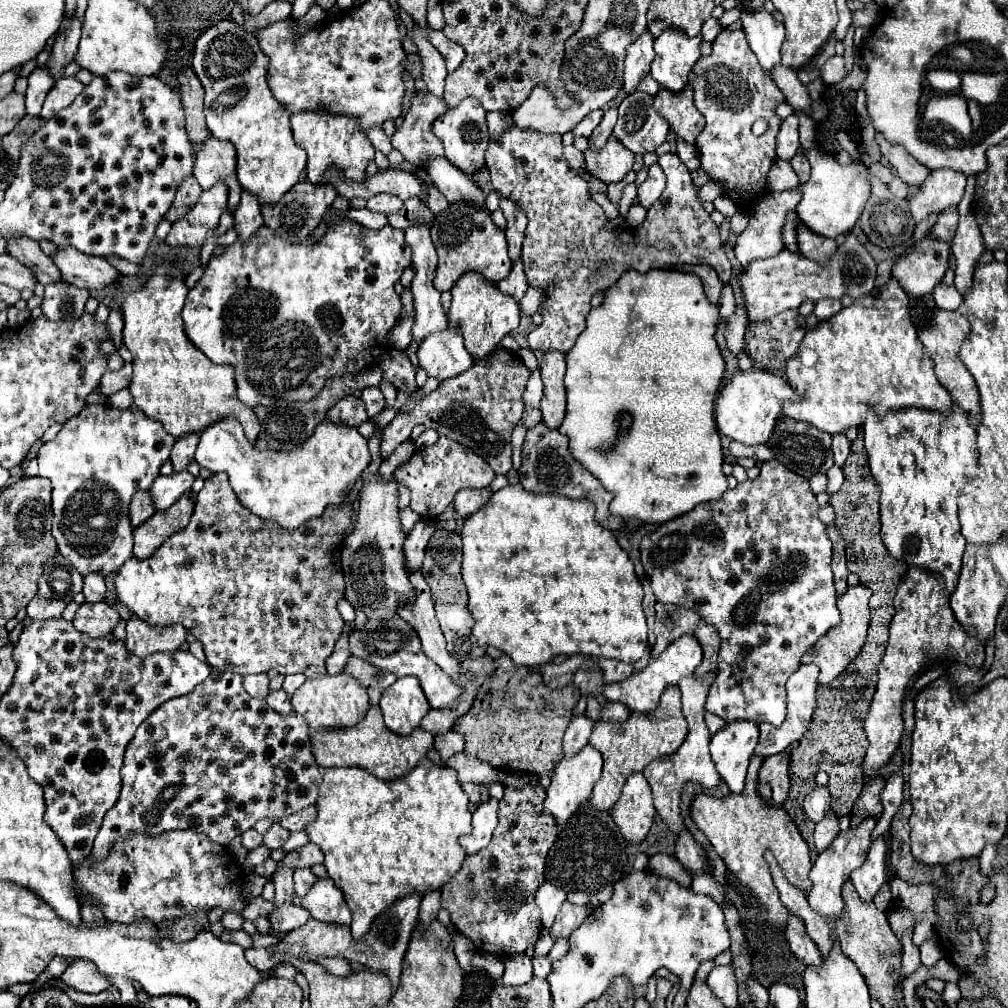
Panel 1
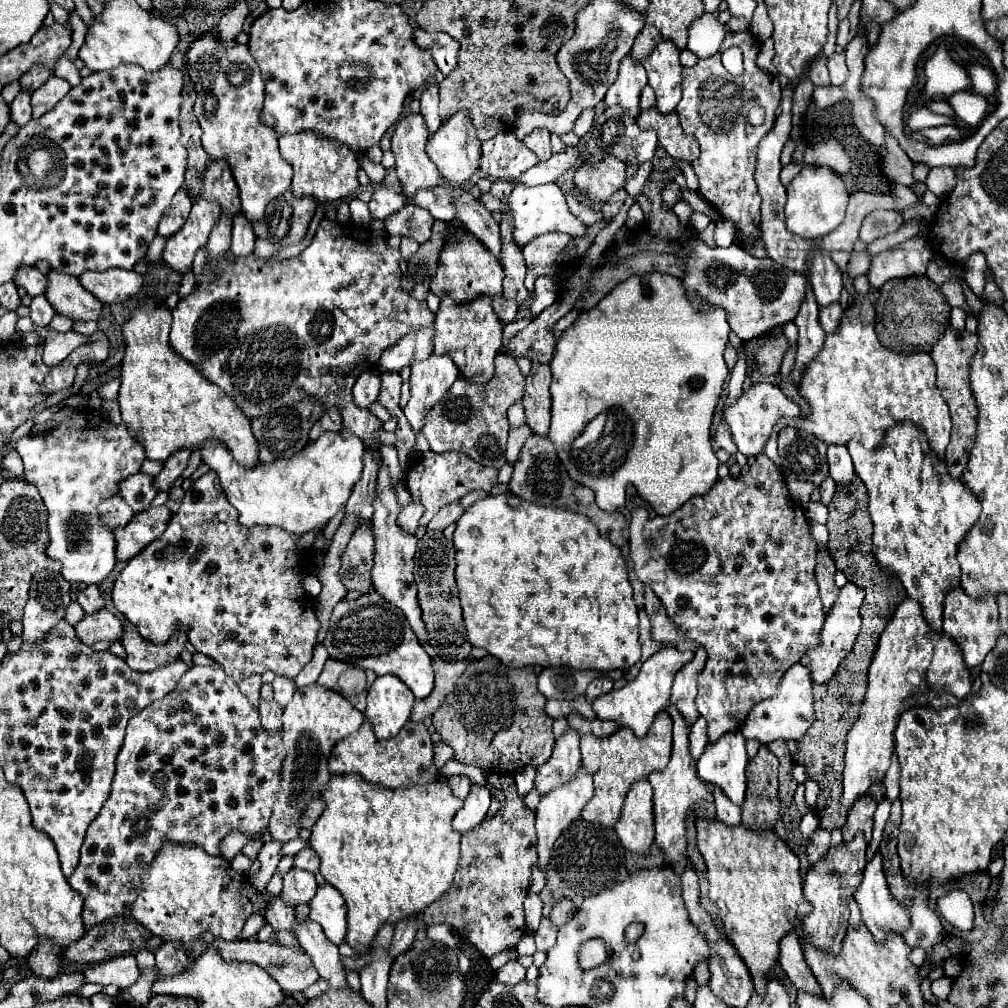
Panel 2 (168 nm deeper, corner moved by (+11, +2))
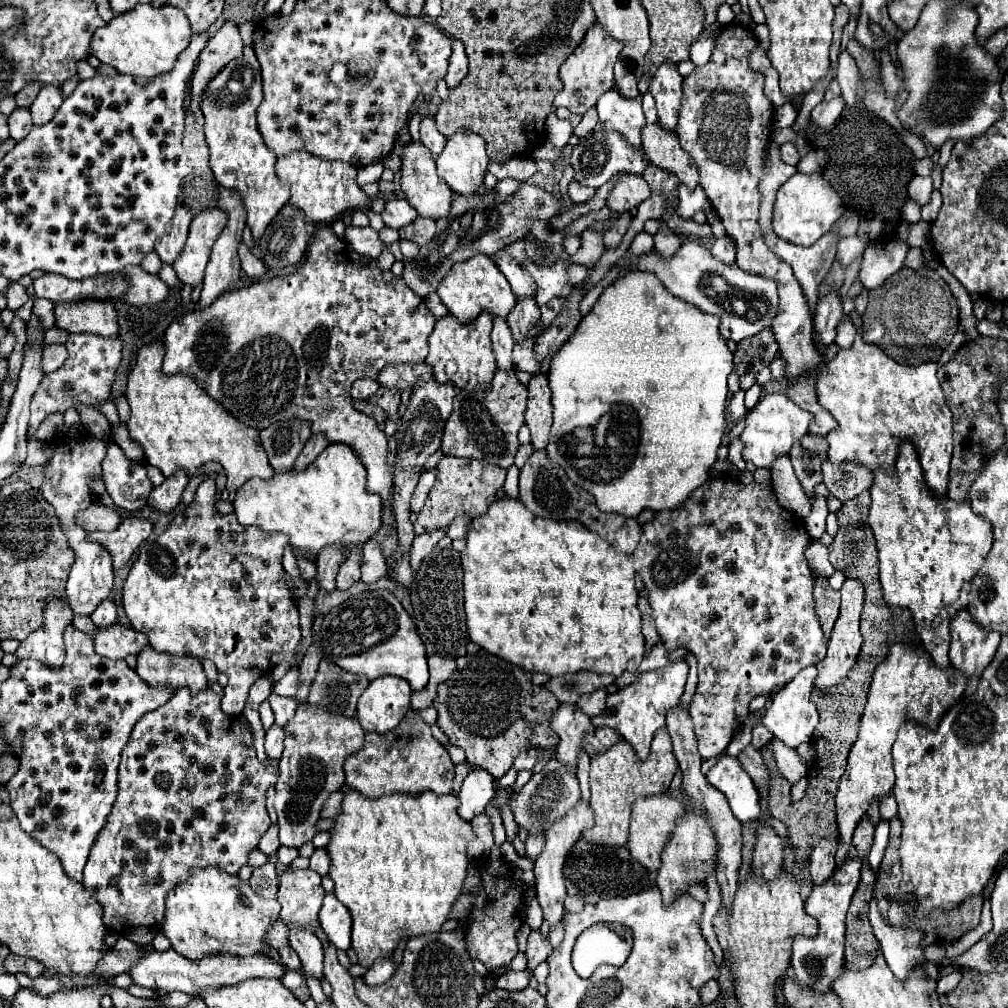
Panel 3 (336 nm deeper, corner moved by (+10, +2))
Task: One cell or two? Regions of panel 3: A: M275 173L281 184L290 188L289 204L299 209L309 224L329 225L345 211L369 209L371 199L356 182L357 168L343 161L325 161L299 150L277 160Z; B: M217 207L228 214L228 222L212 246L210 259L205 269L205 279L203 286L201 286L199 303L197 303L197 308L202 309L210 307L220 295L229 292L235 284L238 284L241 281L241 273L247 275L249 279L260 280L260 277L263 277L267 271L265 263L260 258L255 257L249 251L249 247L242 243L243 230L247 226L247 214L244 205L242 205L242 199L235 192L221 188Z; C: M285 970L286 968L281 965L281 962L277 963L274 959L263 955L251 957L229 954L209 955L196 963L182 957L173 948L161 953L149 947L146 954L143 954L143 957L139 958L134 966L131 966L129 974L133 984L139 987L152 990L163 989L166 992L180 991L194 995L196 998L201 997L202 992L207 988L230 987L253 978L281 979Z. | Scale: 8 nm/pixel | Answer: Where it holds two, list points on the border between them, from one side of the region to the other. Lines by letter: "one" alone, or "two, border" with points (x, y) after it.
A: one
B: two, border (241, 242), (237, 247), (237, 255), (242, 272)
C: one

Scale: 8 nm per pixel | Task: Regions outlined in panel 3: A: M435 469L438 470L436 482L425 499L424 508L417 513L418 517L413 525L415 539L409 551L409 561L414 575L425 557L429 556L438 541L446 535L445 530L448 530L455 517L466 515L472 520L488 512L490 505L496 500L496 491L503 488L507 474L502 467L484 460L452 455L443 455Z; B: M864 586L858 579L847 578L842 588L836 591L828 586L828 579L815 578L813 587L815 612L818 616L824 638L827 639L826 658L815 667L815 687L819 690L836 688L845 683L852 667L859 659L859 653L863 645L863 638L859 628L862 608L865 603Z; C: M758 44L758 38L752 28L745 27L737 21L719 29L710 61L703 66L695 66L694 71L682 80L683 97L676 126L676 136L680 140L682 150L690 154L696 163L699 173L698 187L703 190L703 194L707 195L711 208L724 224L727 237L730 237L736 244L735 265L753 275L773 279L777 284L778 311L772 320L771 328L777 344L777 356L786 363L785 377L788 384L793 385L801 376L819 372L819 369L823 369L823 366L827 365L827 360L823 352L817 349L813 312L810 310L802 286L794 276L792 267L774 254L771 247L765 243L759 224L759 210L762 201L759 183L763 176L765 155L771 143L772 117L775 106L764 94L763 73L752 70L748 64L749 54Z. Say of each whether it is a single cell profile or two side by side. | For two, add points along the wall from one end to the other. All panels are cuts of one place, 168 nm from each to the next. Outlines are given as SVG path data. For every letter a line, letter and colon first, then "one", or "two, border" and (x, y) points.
A: two, border (444, 530), (442, 528), (433, 528), (415, 536)
B: two, border (839, 591), (840, 606), (838, 616), (828, 640)
C: one

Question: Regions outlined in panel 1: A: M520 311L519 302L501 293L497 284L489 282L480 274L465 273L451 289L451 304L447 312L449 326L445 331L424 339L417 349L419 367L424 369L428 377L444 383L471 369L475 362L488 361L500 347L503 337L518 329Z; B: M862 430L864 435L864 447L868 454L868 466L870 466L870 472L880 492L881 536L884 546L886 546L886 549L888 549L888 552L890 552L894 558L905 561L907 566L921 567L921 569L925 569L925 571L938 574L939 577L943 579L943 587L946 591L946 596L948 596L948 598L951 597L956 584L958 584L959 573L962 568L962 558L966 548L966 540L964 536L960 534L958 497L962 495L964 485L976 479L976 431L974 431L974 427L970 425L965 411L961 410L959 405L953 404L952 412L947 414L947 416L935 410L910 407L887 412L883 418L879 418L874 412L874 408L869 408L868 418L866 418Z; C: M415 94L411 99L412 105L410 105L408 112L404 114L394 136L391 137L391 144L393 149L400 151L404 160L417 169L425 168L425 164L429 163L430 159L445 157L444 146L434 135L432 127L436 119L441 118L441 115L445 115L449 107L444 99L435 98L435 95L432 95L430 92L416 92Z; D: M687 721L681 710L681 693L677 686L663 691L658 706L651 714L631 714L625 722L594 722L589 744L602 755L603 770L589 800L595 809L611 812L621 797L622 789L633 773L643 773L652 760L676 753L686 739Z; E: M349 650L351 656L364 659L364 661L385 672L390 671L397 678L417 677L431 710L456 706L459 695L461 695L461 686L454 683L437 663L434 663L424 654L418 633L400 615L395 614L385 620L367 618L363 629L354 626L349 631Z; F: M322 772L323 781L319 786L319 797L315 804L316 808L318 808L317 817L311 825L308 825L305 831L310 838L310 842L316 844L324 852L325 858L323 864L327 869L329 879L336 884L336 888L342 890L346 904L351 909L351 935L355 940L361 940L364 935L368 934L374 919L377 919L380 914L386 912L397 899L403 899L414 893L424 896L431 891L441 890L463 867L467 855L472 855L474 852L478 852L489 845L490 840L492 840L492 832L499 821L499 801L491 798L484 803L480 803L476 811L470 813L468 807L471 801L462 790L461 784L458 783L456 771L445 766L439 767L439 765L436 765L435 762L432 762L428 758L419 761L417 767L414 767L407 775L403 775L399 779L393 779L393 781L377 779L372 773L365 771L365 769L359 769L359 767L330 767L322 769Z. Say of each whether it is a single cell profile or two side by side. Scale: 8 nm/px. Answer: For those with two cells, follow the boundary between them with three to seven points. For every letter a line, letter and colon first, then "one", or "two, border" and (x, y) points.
A: two, border (449, 326), (451, 325), (463, 338), (465, 349), (475, 361)
B: one
C: one
D: one
E: one
F: two, border (473, 813), (470, 820), (470, 830), (458, 838), (459, 844), (467, 854)

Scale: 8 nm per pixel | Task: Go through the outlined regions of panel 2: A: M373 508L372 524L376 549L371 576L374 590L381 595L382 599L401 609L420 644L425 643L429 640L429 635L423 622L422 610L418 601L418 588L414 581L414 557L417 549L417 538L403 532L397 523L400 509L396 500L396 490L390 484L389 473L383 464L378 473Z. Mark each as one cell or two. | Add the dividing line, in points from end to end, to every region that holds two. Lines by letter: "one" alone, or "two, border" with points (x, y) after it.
A: one

